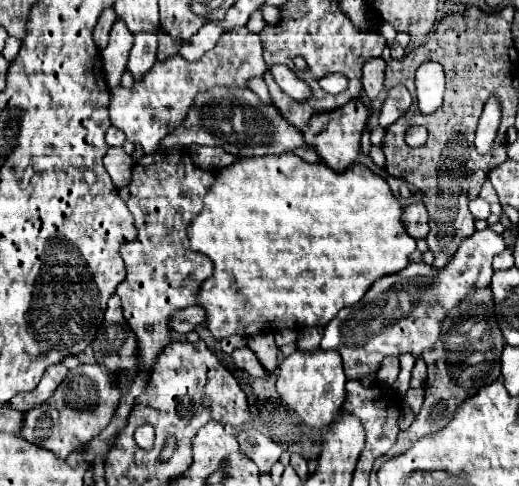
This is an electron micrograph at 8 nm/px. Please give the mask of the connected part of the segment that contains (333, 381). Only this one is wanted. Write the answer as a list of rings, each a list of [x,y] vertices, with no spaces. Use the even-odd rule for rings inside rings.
[[[321,348],[313,352],[303,350],[293,352],[281,362],[277,376],[277,392],[283,398],[283,402],[291,406],[307,426],[319,430],[327,428],[333,420],[339,418],[343,402],[347,398],[345,384],[347,378],[343,372],[341,354],[337,354],[337,350],[321,350]]]

